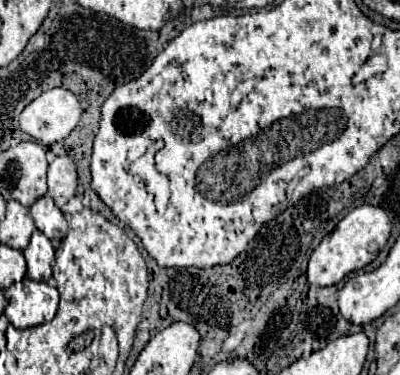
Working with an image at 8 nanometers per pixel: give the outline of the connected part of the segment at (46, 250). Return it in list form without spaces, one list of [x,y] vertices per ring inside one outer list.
[[[35,231],[23,253],[27,259],[27,277],[33,281],[49,281],[55,261],[55,249],[51,241],[41,231]]]

